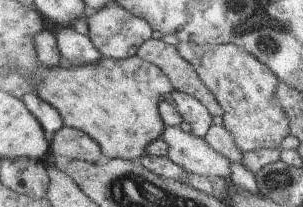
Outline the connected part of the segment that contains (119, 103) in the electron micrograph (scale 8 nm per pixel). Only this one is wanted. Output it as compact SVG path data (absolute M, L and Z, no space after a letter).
M138 54L126 59L102 58L97 65L85 67L73 67L64 62L63 66L54 69L44 68L42 75L44 81L35 93L59 110L61 116L64 116L65 125L81 129L92 136L100 144L108 160L137 161L147 154L148 146L161 138L165 132L166 124L161 118L160 102L163 94L171 96L175 88L159 65L145 60Z

